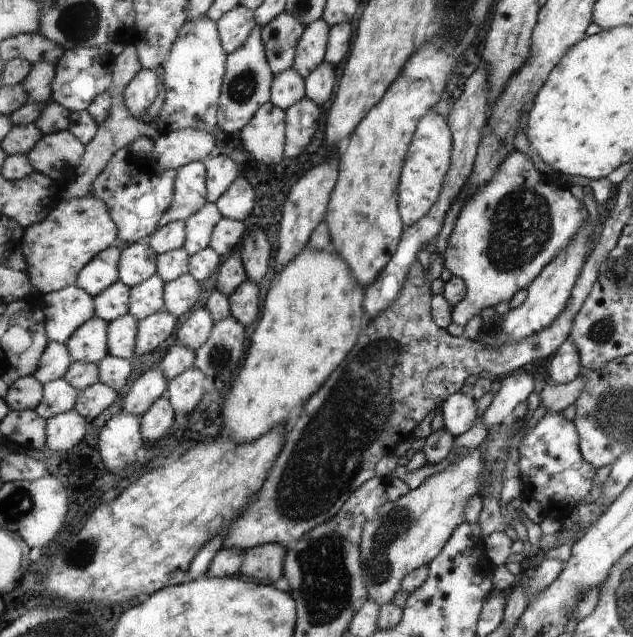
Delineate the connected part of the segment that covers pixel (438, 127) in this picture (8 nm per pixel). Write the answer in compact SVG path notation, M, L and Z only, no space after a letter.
M427 111L427 115L417 122L417 128L409 147L409 152L403 161L401 181L399 181L399 215L403 219L403 225L414 225L438 202L441 196L443 181L450 170L451 156L451 131L447 127L445 119L433 111Z

